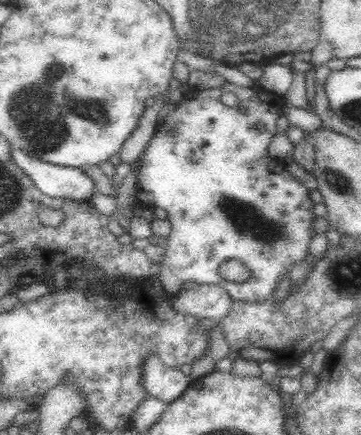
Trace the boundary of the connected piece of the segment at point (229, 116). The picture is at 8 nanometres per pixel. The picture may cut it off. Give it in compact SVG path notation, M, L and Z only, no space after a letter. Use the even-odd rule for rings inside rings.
M226 83L223 88L219 89L206 89L205 91L196 90L195 93L178 101L176 104L176 111L166 117L162 117L159 120L155 135L148 143L146 149L137 157L137 159L131 164L131 167L135 167L138 172L136 182L136 203L149 209L162 208L162 210L168 213L167 219L171 223L170 235L167 237L167 246L165 248L164 259L160 263L159 279L163 289L168 293L176 295L178 292L183 291L183 287L186 282L194 281L199 284L214 284L223 287L229 294L231 299L240 300L244 302L259 302L269 300L278 279L290 269L290 265L294 261L300 261L304 259L304 255L308 253L308 241L312 237L312 219L314 219L314 213L312 213L312 201L310 198L310 190L305 185L300 185L294 177L290 177L290 173L274 173L271 171L273 161L278 161L278 158L268 156L267 147L274 139L274 135L277 134L276 120L282 113L283 97L276 93L270 93L263 91L260 87L254 87L252 89L236 88L236 85ZM225 93L233 93L234 97L238 98L238 105L226 105L226 101L222 101L222 95ZM259 123L263 123L264 131L258 131L256 126ZM227 259L238 259L244 263L248 270L250 270L250 279L246 281L226 281L222 279L219 274L219 265L224 263Z

